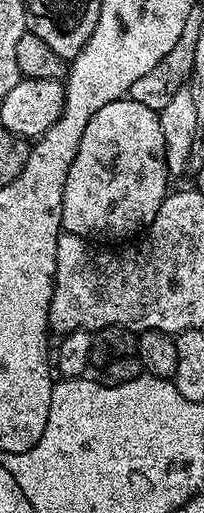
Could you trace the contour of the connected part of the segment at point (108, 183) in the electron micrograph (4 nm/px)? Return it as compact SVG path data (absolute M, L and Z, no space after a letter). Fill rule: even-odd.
M129 98L108 102L108 106L100 106L100 110L92 114L92 122L84 126L84 138L80 138L76 158L72 158L72 166L64 182L63 229L83 238L107 236L110 240L122 240L125 236L137 237L154 221L166 200L166 179L166 147L158 113Z

